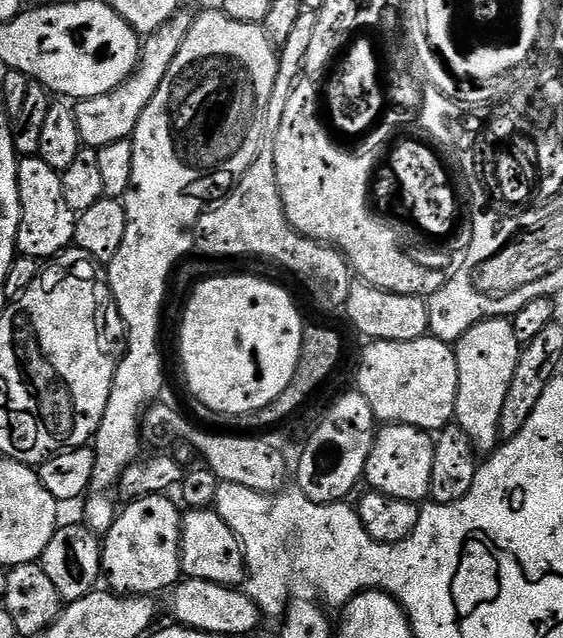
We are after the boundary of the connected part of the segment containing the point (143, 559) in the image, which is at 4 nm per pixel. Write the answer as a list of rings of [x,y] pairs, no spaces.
[[[166,494],[143,496],[126,504],[123,511],[115,516],[113,525],[107,530],[102,540],[103,570],[106,586],[110,590],[121,595],[150,595],[158,596],[158,591],[174,588],[180,582],[183,570],[182,557],[180,555],[180,543],[182,541],[182,525],[180,523],[181,511],[176,500],[169,499]]]

